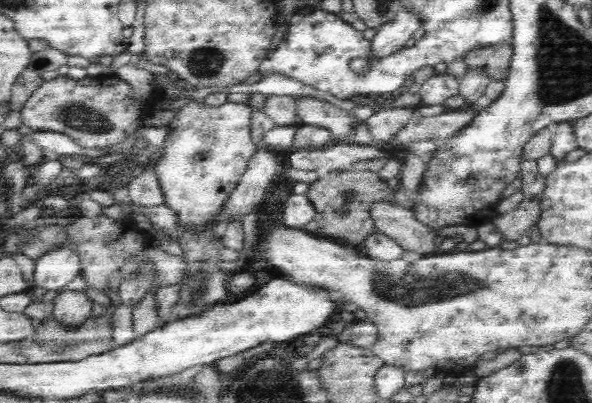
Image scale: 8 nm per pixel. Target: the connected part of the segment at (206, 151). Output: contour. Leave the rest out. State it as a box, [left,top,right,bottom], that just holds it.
[154,100,254,241]

